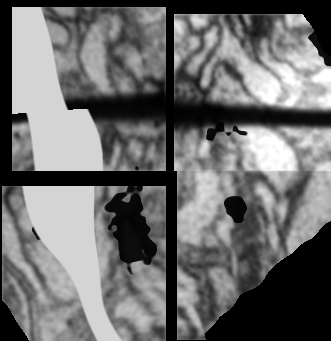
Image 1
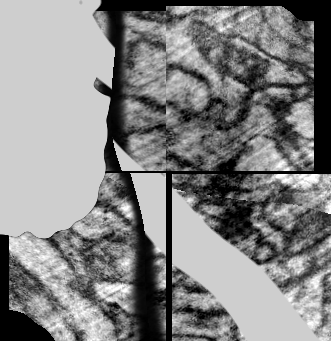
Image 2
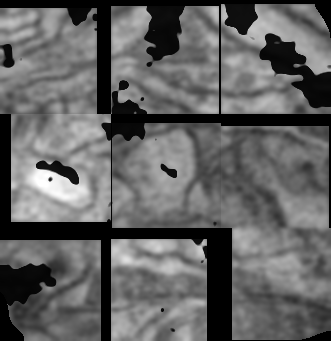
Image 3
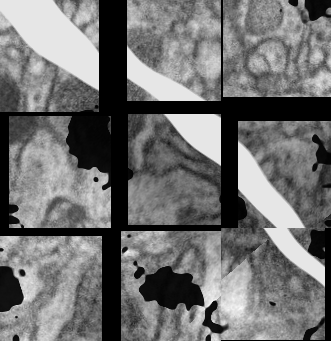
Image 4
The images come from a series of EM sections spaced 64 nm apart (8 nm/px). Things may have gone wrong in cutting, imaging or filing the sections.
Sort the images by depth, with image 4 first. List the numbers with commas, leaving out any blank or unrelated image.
4, 1, 3, 2

